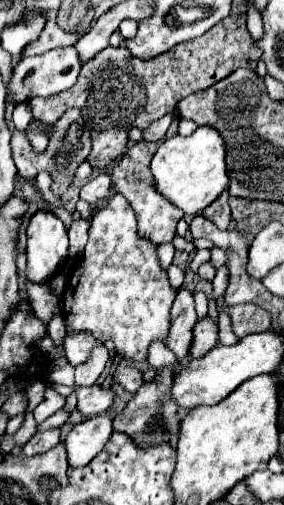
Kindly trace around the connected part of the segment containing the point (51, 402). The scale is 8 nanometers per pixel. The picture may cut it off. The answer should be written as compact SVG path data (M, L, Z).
M50 385L46 389L46 395L44 395L44 401L34 409L34 419L36 423L42 423L44 419L48 419L50 415L54 415L58 409L62 409L66 405L66 397L58 395Z

